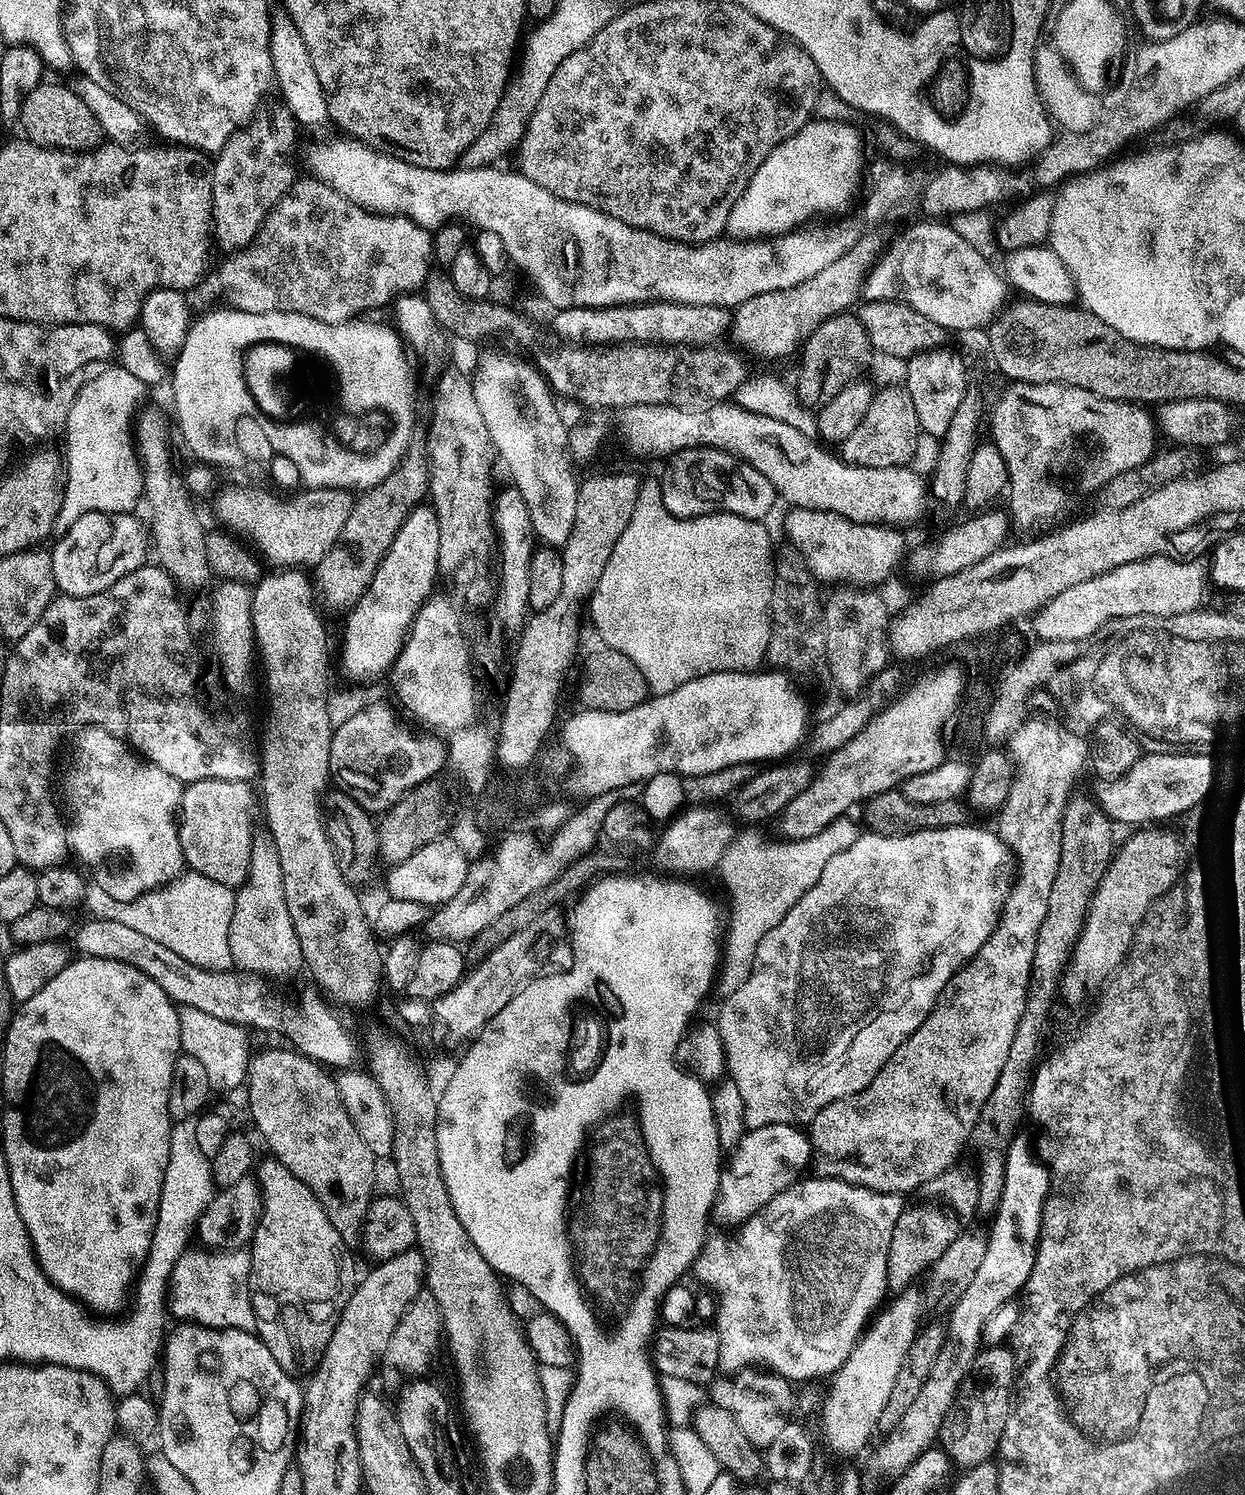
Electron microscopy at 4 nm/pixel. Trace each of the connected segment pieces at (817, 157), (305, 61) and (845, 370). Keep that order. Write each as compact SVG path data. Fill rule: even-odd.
M813 118L807 124L802 125L790 138L786 138L786 142L774 146L774 150L770 150L766 162L762 162L762 166L758 166L758 170L754 170L754 178L750 178L750 182L746 186L742 198L738 198L734 210L730 210L727 235L732 238L778 236L811 221L812 214L819 208L836 208L843 201L847 201L850 194L844 188L824 188L824 192L820 192L820 188L816 188L816 184L844 184L844 160L852 160L852 131L853 129L849 125Z
M279 11L272 18L271 61L274 62L275 85L281 92L283 105L289 108L301 129L322 128L329 125L329 108L326 106L325 91L318 80L318 74L311 65L309 51L302 41L301 32L294 26L287 12Z
M851 311L839 312L836 316L831 316L816 325L806 336L803 343L802 352L804 354L800 358L800 373L794 379L794 387L798 398L804 405L819 406L830 402L830 398L834 398L834 394L838 394L838 390L842 390L842 386L846 386L851 380L861 379L864 367L868 364L868 359L874 356L874 349L870 338L866 334L866 326L862 326L859 315L853 314Z

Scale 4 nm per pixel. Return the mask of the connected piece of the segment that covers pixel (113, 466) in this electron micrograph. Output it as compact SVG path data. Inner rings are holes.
M113 366L100 372L89 384L84 384L71 401L68 408L68 421L64 423L63 435L68 436L68 449L62 452L62 495L60 509L56 515L55 531L62 534L82 514L91 512L132 512L135 504L141 502L144 495L144 473L138 444L134 439L134 421L136 411L144 400L146 386L130 374L130 370Z

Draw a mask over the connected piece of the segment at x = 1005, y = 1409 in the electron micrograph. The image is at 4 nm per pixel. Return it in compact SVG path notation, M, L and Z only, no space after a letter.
M1008 1346L981 1347L976 1353L968 1376L956 1391L952 1409L940 1427L939 1447L944 1449L953 1465L961 1464L967 1470L987 1464L997 1455L1002 1430L1014 1407L1014 1385L1018 1380L1016 1358Z

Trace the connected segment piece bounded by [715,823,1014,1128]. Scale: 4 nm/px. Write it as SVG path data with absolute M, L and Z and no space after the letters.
M971 823L954 826L946 830L922 830L905 836L883 836L877 832L865 831L851 846L846 846L842 854L834 854L818 882L790 906L790 910L774 930L766 930L750 970L750 978L734 990L734 994L723 997L720 1017L715 1027L724 1043L724 1062L727 1075L732 1075L735 1095L740 1097L744 1107L744 1122L748 1128L761 1128L771 1124L811 1125L812 1120L830 1102L858 1094L874 1078L874 1074L906 1042L910 1034L923 1022L931 1008L935 1008L940 991L950 982L957 970L967 964L969 958L988 941L996 929L996 921L1004 909L1004 900L1008 889L1014 883L1014 857L1003 844L995 831L984 828L972 828Z

